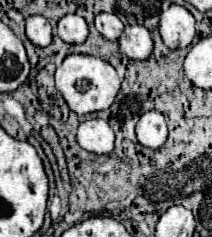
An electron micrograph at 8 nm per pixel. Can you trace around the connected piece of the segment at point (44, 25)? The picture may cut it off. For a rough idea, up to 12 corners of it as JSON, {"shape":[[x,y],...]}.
{"shape":[[29,16],[25,34],[35,46],[51,44],[51,26]]}

